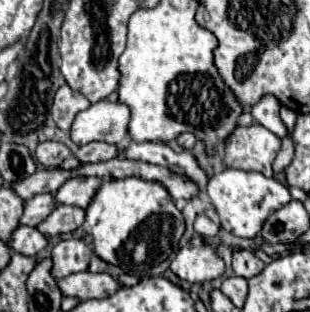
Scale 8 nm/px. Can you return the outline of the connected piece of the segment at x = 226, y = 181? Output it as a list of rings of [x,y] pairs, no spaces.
[[[225,169],[223,173],[215,175],[207,183],[207,193],[219,213],[221,227],[237,237],[253,239],[259,229],[263,227],[265,219],[291,201],[289,189],[281,185],[277,179],[269,179],[255,171],[239,171],[239,169]]]

